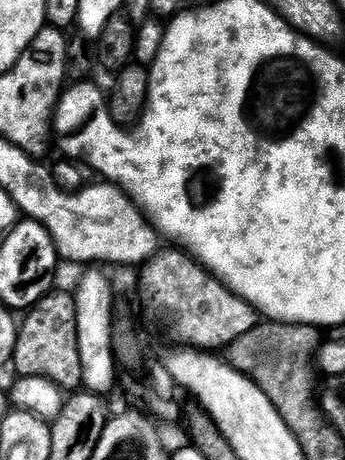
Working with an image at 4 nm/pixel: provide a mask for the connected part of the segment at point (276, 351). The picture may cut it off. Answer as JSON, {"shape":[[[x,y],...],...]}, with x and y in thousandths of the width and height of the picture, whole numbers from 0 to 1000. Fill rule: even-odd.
{"shape":[[[759,700],[661,757],[661,783],[672,796],[759,843],[826,917],[835,909],[901,907],[910,857],[899,852],[904,830],[881,787],[925,750],[928,735],[916,726],[919,715],[893,707],[867,707],[861,717],[777,717]],[[870,891],[881,891],[881,900],[870,900]]]}

